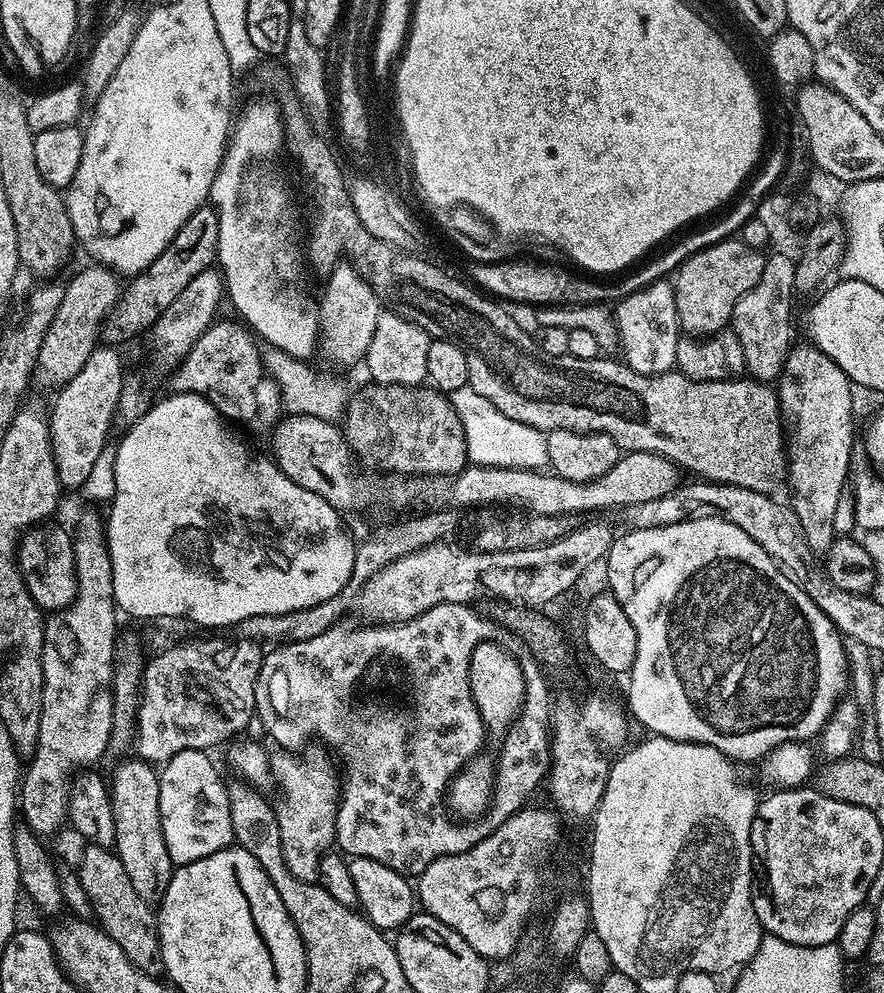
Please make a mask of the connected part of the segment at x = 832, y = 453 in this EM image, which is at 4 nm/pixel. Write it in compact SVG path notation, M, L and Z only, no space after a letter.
M811 342L803 343L797 343L789 352L778 381L780 415L790 433L790 443L786 448L786 484L792 487L790 506L802 526L806 546L813 556L824 558L838 539L834 530L834 514L840 496L846 492L848 471L852 468L854 385L833 360L826 358Z

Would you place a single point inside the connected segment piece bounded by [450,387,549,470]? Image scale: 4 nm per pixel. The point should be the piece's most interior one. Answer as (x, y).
(494, 441)

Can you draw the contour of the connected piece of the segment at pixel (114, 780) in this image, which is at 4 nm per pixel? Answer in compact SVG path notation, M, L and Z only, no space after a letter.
M139 758L124 760L110 776L112 809L116 823L116 856L126 866L126 875L134 890L142 894L147 904L156 906L170 886L174 865L170 850L166 848L166 838L162 832L162 814L158 806L160 797L160 777L157 769L148 761Z

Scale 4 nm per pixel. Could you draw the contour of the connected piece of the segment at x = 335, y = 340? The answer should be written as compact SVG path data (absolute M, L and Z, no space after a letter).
M341 262L327 273L328 285L324 297L319 297L320 335L323 347L328 348L327 358L336 364L356 364L368 355L370 338L374 338L374 326L382 311L380 299L372 287L363 280L359 270L351 262Z

